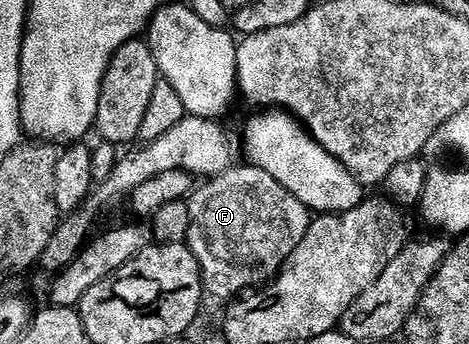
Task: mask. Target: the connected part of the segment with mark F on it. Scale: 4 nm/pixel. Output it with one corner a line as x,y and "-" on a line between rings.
232,166
220,175
208,178
204,182
207,184
204,187
202,184
189,199
189,246
192,253
199,258
199,266
203,268
206,294
216,295
222,301
234,300
274,280
282,272
283,264
287,262
293,249
297,249
297,245
305,237
307,226
312,221
309,208
297,201
297,197
293,197
293,193
286,191
280,183
273,181
269,173
259,167
242,166

